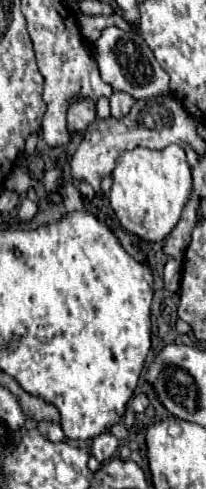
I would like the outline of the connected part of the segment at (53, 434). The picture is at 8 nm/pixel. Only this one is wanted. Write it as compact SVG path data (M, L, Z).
M41 421L38 423L38 429L46 429L46 431L42 431L42 437L48 437L50 441L60 441L60 443L66 441L66 435L64 435L64 431L62 431L60 425L54 425L52 422Z

